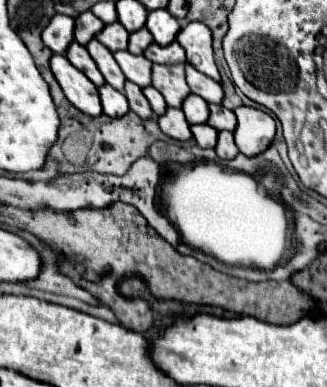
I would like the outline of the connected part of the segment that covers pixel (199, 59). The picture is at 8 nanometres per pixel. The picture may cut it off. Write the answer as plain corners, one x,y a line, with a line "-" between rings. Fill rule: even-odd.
189,22
185,24
179,34
177,34
177,42
183,46
187,62
197,68
199,72
207,74
213,80
221,80
217,66
215,66
215,58
213,58
213,48
211,48
211,32
209,28
205,28
205,24
201,22

